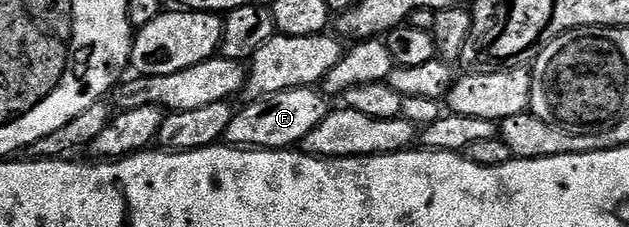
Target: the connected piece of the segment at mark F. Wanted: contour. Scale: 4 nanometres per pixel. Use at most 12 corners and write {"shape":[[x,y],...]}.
{"shape":[[315,86],[245,102],[223,142],[278,151],[328,116]]}

